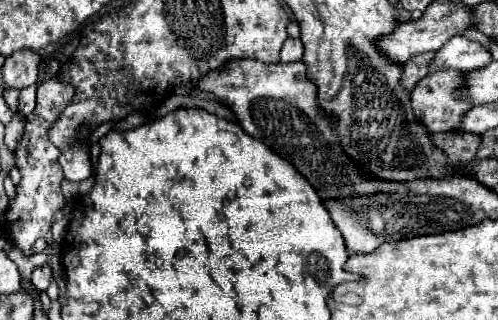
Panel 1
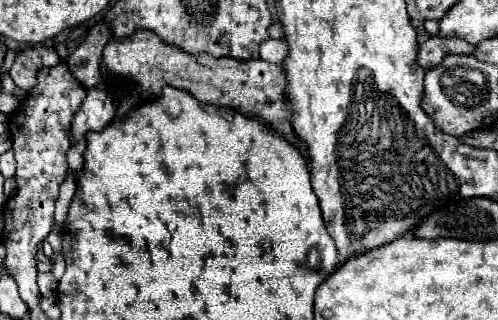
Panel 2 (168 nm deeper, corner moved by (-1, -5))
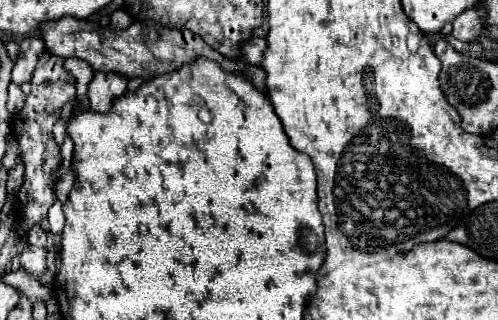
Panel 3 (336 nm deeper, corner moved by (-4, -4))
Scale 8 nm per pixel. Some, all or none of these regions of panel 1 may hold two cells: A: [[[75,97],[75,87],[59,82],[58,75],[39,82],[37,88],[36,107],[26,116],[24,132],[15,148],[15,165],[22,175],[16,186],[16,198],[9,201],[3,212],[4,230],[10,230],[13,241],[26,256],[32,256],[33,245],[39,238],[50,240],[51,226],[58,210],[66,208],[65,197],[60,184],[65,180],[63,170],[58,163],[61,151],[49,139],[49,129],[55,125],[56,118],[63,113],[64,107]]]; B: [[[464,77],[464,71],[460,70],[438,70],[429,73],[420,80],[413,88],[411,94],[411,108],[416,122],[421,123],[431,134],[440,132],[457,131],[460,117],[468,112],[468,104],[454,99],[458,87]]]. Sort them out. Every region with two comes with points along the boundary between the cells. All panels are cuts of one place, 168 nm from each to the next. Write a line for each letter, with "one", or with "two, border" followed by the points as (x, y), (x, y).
A: one
B: one

